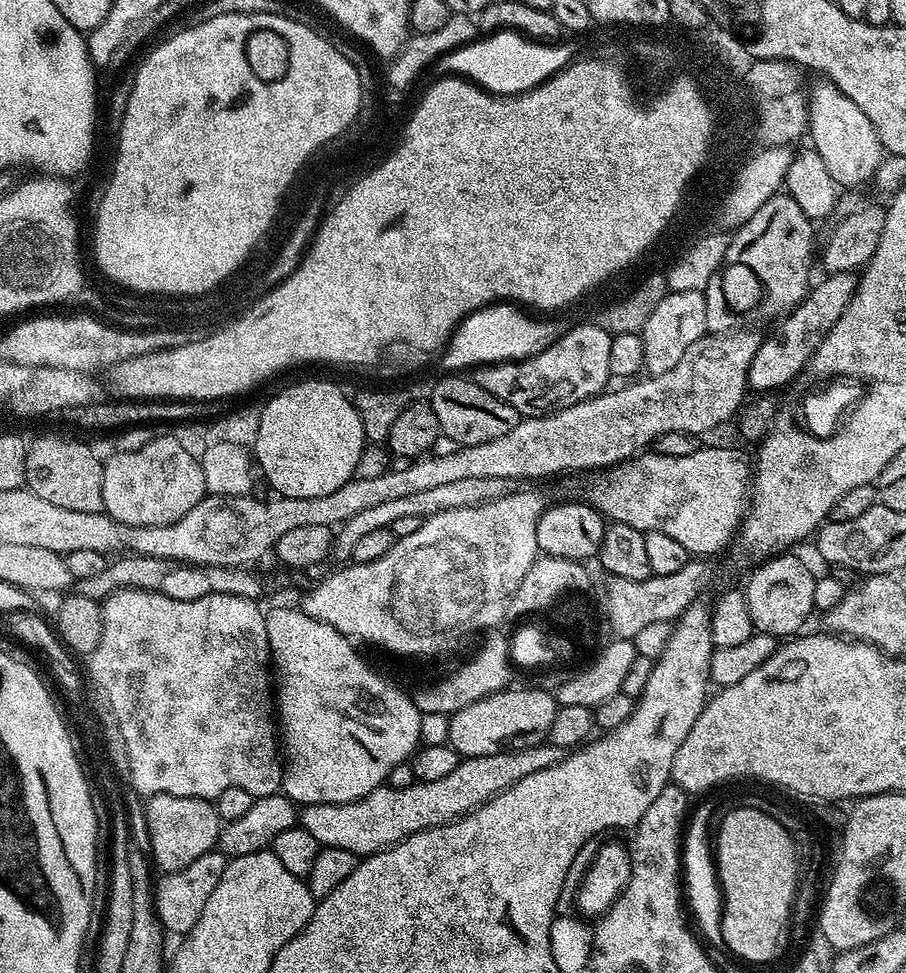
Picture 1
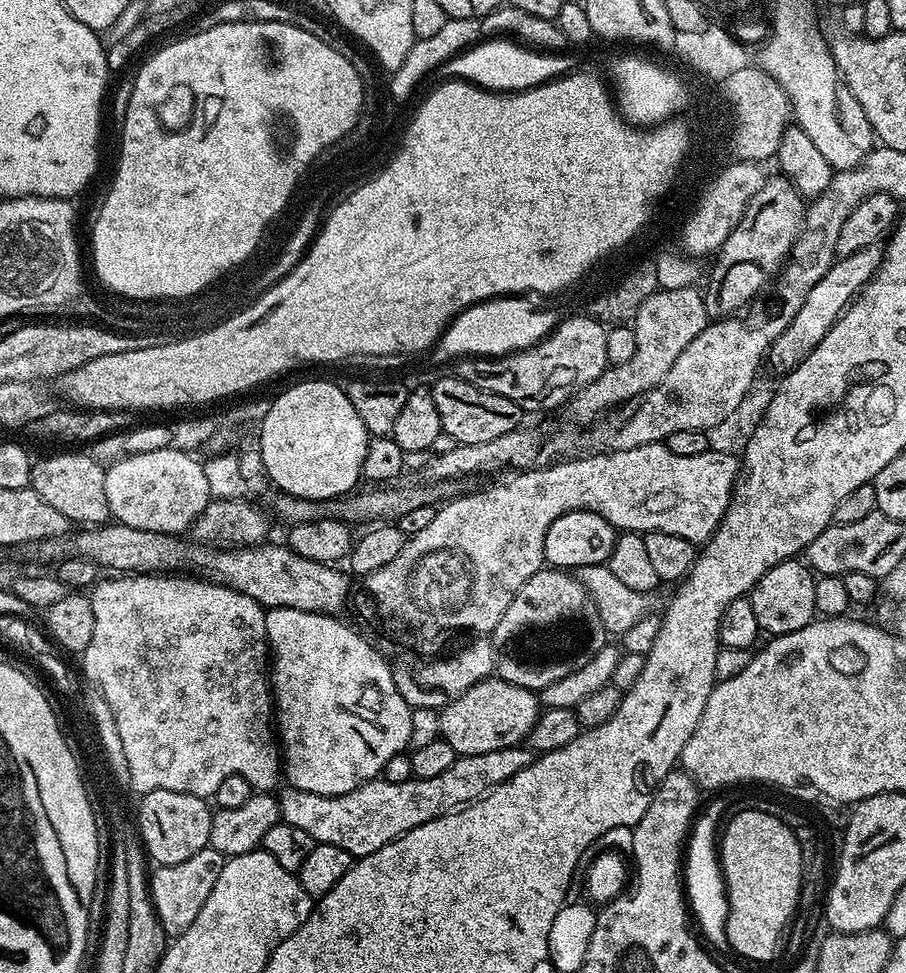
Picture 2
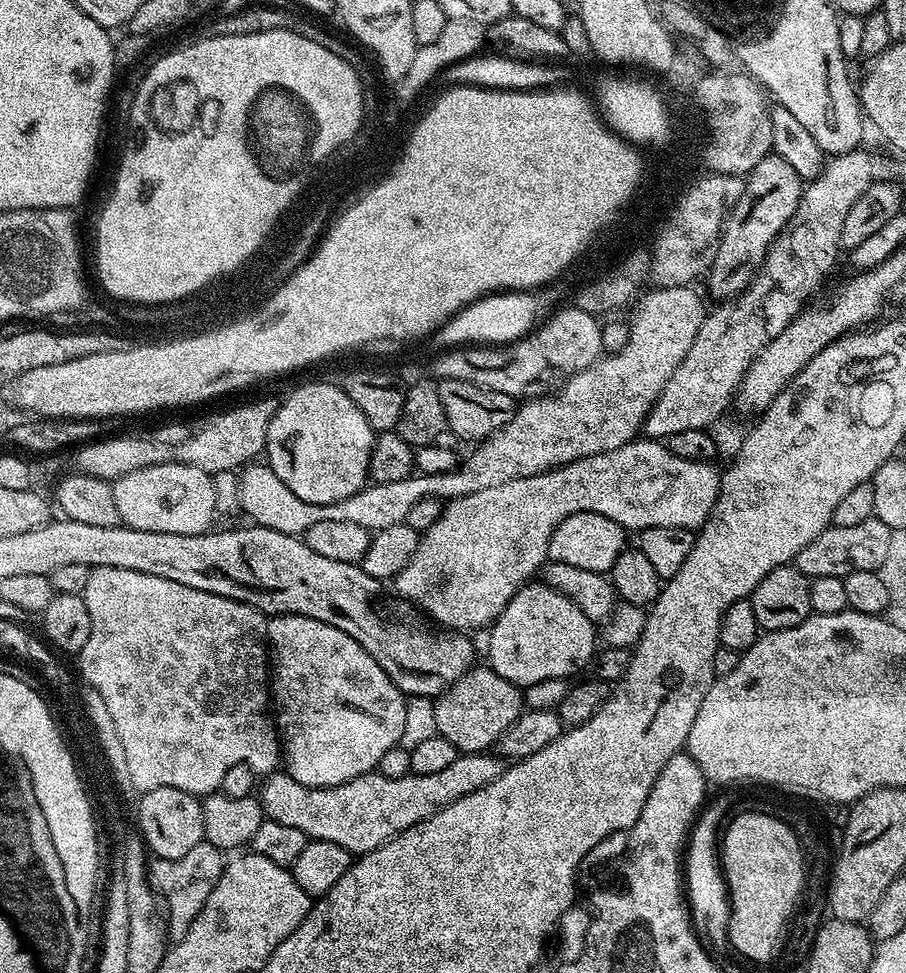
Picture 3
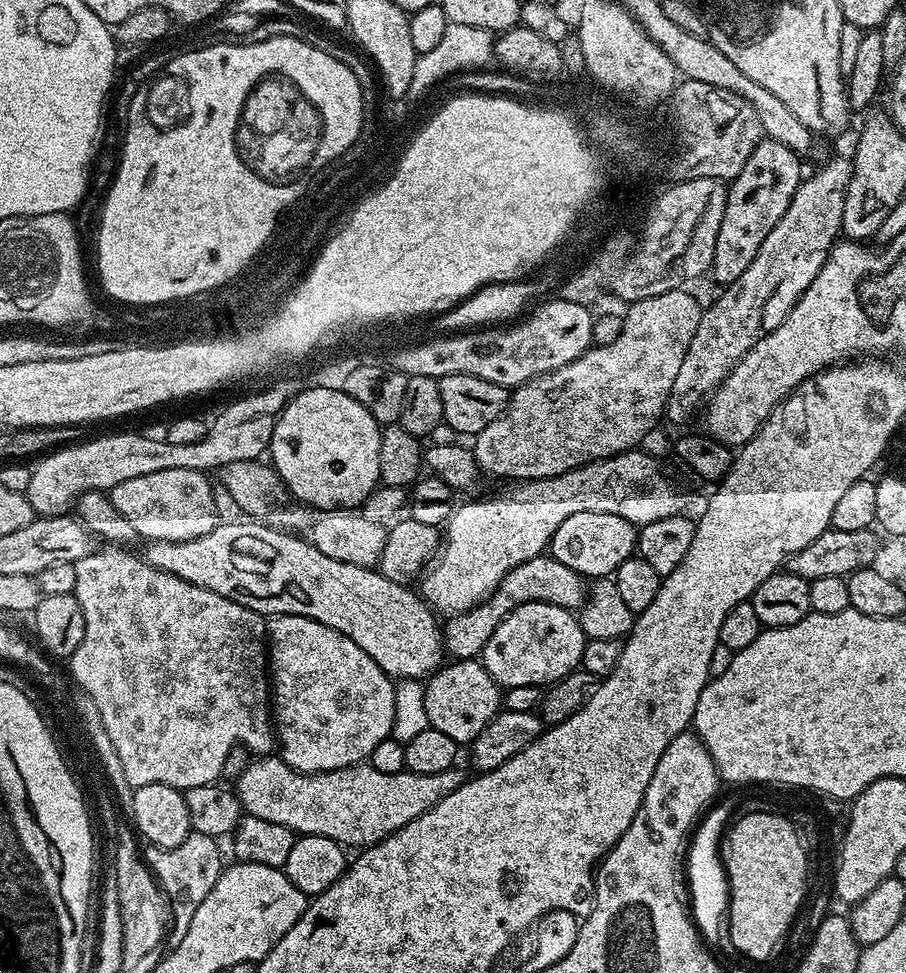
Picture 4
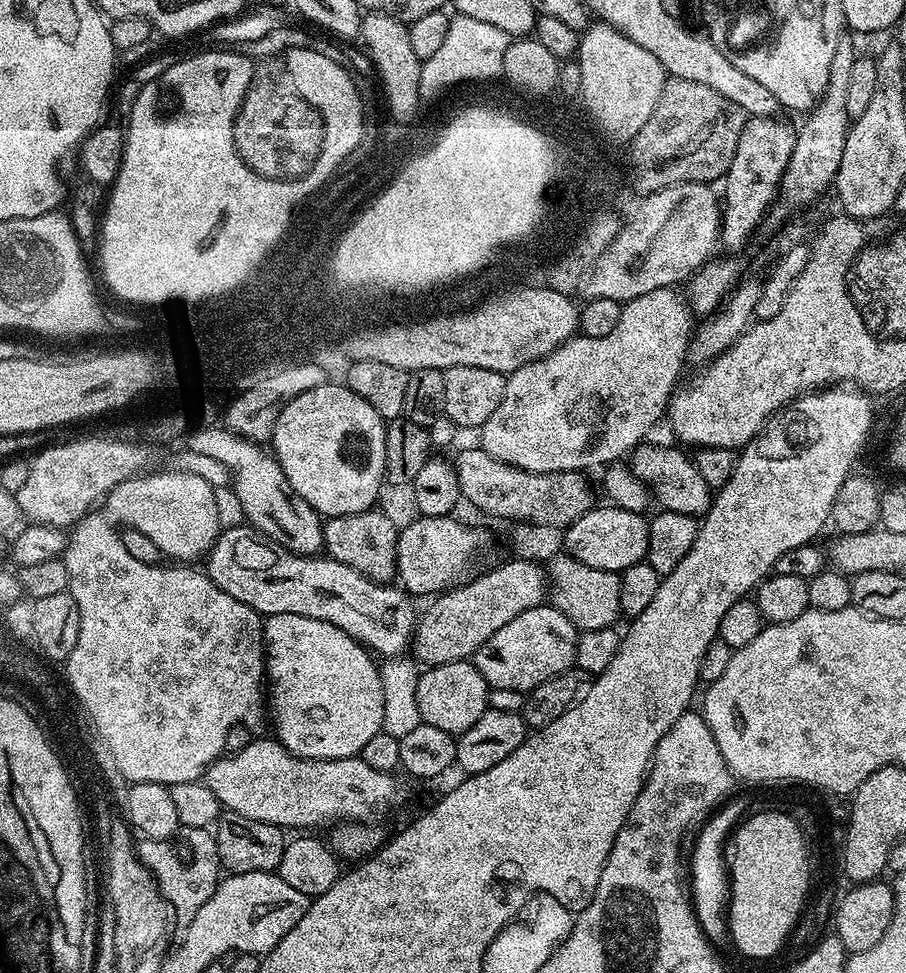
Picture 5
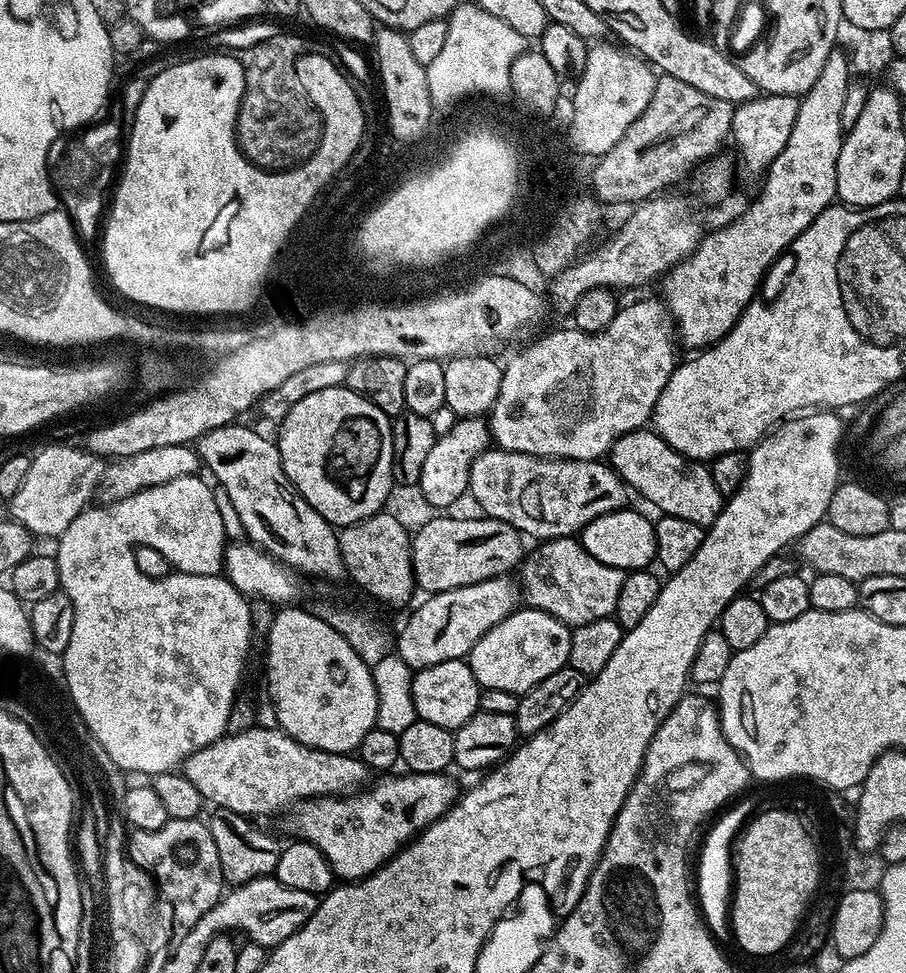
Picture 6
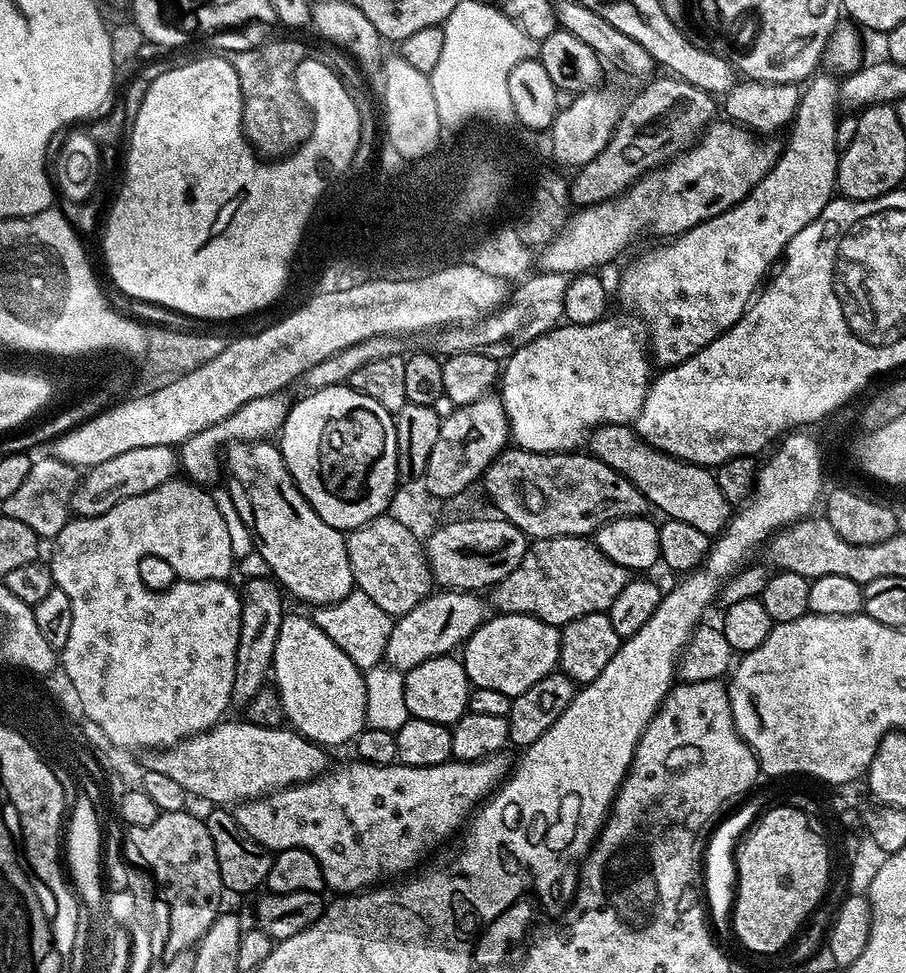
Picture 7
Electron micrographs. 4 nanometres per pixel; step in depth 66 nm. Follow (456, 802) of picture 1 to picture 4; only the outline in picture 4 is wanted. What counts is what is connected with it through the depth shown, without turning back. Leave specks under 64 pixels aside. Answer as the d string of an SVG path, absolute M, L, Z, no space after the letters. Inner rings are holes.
M269 754L251 761L248 768L234 781L234 791L240 800L241 809L254 818L262 818L266 822L278 822L278 826L286 826L291 832L301 836L325 836L334 838L340 844L363 850L369 844L377 844L390 834L402 830L406 822L414 822L418 814L426 814L446 794L458 790L464 783L465 773L453 766L442 770L442 774L418 774L407 770L398 774L381 774L372 768L371 763L355 764L349 768L339 768L329 772L296 772L279 755Z

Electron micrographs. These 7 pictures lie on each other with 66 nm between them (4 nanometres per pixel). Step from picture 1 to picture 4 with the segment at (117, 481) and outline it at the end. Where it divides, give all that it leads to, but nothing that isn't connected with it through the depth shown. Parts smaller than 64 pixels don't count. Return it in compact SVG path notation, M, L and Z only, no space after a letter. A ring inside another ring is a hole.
M158 470L158 474L142 474L142 478L130 478L130 482L122 482L118 486L114 486L110 489L110 495L114 506L118 506L118 512L122 514L131 525L134 525L139 537L146 540L190 541L192 538L208 534L210 530L216 528L216 525L219 523L217 510L214 508L213 485L211 483L208 484L207 479L209 479L209 477L205 475L205 473L195 472L194 470Z

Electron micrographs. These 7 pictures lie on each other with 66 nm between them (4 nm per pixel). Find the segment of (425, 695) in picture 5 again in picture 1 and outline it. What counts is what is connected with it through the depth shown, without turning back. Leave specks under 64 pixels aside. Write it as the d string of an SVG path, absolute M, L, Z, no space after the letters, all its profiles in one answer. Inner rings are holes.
M509 686L448 717L450 730L448 743L462 758L485 756L499 752L517 752L523 748L533 748L545 743L551 737L557 702L555 695L547 687L515 688Z

